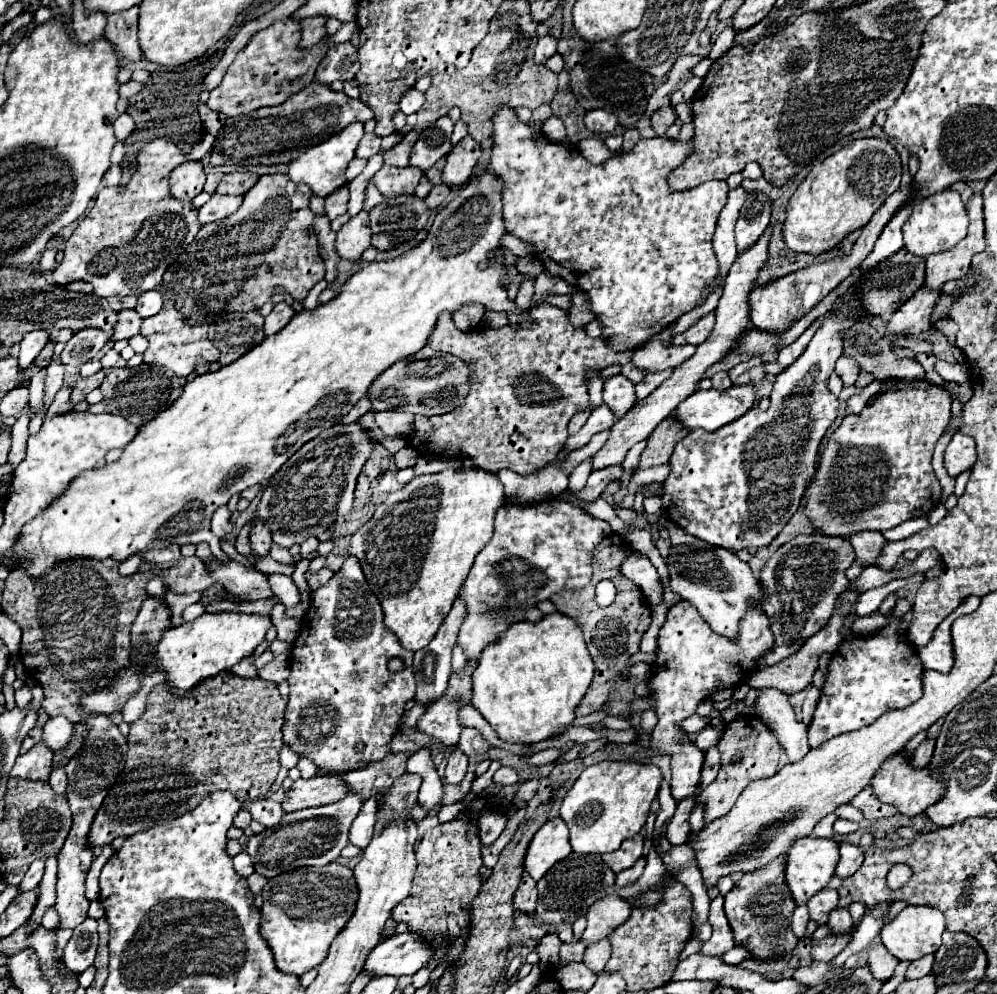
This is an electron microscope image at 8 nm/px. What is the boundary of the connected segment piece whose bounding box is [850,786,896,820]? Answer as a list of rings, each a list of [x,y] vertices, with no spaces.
[[[870,786],[864,788],[850,804],[852,804],[854,808],[862,810],[864,818],[872,818],[872,820],[878,820],[878,818],[890,818],[890,816],[896,814],[896,808],[894,808],[894,806],[882,804],[882,802],[876,798],[876,794],[874,794],[874,790],[872,790]]]

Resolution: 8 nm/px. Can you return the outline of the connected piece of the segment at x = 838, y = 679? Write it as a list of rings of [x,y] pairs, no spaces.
[[[888,612],[886,618],[888,624],[882,630],[846,638],[832,654],[826,682],[822,684],[820,700],[808,726],[810,748],[820,748],[846,730],[868,726],[884,712],[906,708],[922,698],[924,666],[916,654],[916,646],[910,646],[910,640],[902,636],[902,618],[894,618],[892,612]]]

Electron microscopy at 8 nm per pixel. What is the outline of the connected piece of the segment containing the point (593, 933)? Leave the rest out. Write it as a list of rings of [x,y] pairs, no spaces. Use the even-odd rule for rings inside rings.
[[[616,894],[604,896],[602,900],[594,902],[586,916],[588,926],[582,934],[582,944],[590,946],[610,936],[628,918],[628,914],[630,914],[630,904]]]

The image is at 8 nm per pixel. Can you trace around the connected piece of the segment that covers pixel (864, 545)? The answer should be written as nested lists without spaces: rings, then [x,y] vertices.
[[[862,530],[860,534],[850,538],[854,550],[856,550],[856,562],[864,562],[866,566],[874,566],[876,558],[880,556],[882,546],[886,544],[886,540],[882,538],[880,532],[874,530]]]

